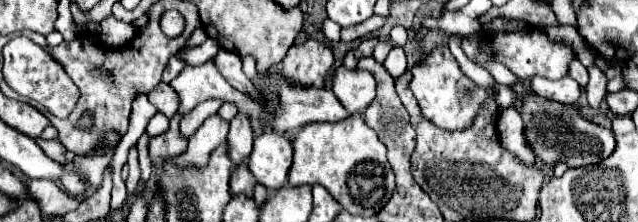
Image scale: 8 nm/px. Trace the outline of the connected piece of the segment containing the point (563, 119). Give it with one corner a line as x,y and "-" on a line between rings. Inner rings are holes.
529,94
523,100
521,118
525,122
527,142
531,144
537,160
547,168
553,168
559,162
567,162
569,168
599,164
615,150
613,132
585,120
575,106
559,106
557,102
547,102
547,98

